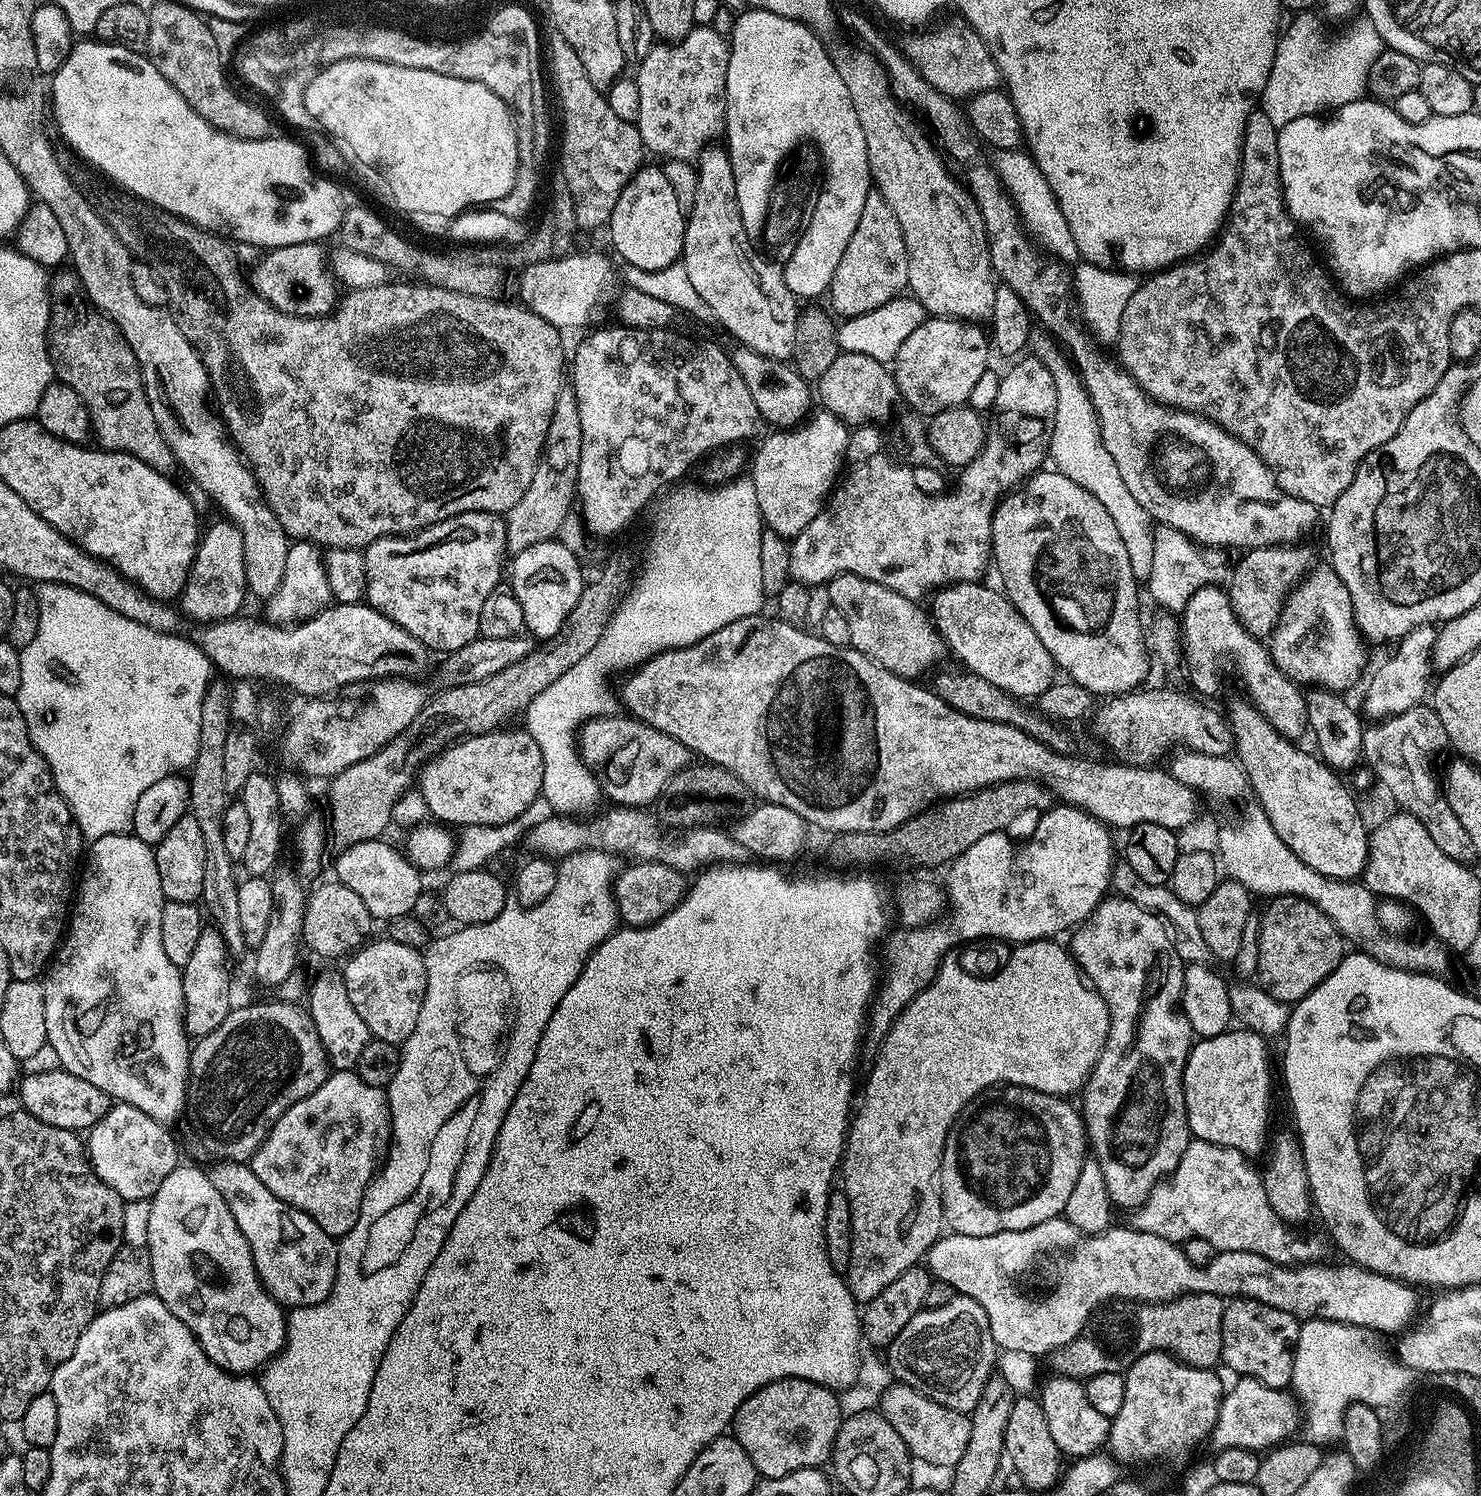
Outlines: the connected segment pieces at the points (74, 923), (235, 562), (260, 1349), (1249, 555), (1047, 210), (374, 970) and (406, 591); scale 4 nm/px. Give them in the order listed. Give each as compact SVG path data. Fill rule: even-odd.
M119 832L118 834L110 834L103 836L97 840L91 841L89 850L86 852L86 860L88 856L88 865L83 865L82 875L78 880L78 891L74 896L74 907L70 912L70 923L66 928L66 935L63 937L62 943L56 949L56 955L47 969L46 975L43 977L42 983L44 985L44 997L46 998L46 1034L48 1035L48 1044L54 1046L54 1050L58 1050L58 1058L60 1059L60 1068L65 1072L74 1074L78 1078L86 1078L86 1082L91 1082L93 1086L98 1086L98 1090L102 1090L113 1101L121 1104L127 1104L130 1108L137 1108L142 1110L142 1114L146 1114L150 1118L154 1118L159 1124L168 1126L171 1125L171 1120L176 1120L186 1108L186 1097L188 1095L188 1058L190 1055L190 1037L184 1030L184 995L182 994L182 978L180 977L181 969L174 966L174 962L170 962L170 958L166 958L166 950L162 947L162 910L166 903L164 895L162 894L162 878L158 878L158 866L156 865L156 853L153 845L142 842L128 832Z
M219 518L203 529L196 545L196 553L188 567L188 577L178 597L178 608L185 617L199 622L231 620L241 615L244 596L248 592L246 566L242 558L242 534L231 520Z
M181 1163L173 1172L166 1174L162 1178L162 1186L156 1188L156 1193L150 1197L152 1205L150 1206L150 1234L148 1235L148 1253L150 1262L154 1266L154 1282L152 1283L152 1292L161 1302L194 1334L194 1338L202 1346L202 1350L211 1360L218 1365L222 1371L229 1374L252 1374L255 1368L263 1369L269 1362L276 1360L283 1351L284 1345L288 1339L288 1322L286 1312L282 1305L264 1289L264 1283L260 1280L258 1270L254 1266L254 1258L250 1254L250 1246L238 1230L238 1222L234 1222L234 1214L230 1214L230 1206L226 1206L226 1198L214 1190L214 1182L207 1171L203 1172L200 1168L191 1168L190 1165Z
M1296 542L1271 544L1265 548L1249 548L1232 569L1232 580L1226 591L1232 599L1232 609L1236 612L1245 628L1257 638L1264 638L1280 623L1284 606L1293 594L1293 589L1304 579L1313 567L1312 552L1308 548L1299 548Z
M1017 150L999 153L995 158L997 159L994 161L996 174L1016 205L1027 231L1032 233L1045 249L1048 247L1053 257L1064 262L1076 260L1078 251L1070 226L1066 224L1066 218L1062 214L1062 206L1058 206L1058 198L1054 198L1054 190L1050 190L1050 182L1046 182L1046 174L1038 170L1031 155L1027 151Z
M387 938L375 940L365 943L347 957L348 965L342 968L346 990L354 1010L358 1010L362 1022L366 1022L369 1037L400 1046L414 1034L414 1026L418 1026L418 1010L422 1010L422 998L426 994L426 966L421 949L401 946Z
M463 512L416 532L380 537L363 549L367 604L402 626L433 653L456 653L480 636L478 606L466 604L466 620L460 620L460 602L474 600L470 598L470 588L460 588L460 526L470 526L470 534L482 540L482 596L486 597L490 584L501 583L500 571L506 568L508 543L504 521L505 517L495 512Z

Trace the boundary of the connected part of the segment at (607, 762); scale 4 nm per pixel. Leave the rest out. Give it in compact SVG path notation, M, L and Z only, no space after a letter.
M601 714L585 720L578 732L578 755L584 767L596 777L601 793L604 792L616 806L648 806L651 800L660 800L666 782L687 768L690 753L678 738L660 732L652 724L644 724L631 715L608 716Z

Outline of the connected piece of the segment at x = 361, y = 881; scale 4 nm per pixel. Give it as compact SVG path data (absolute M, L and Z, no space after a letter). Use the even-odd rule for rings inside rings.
M381 838L370 842L358 842L354 846L343 849L337 855L340 857L336 860L335 876L339 883L354 890L354 894L358 894L358 898L362 898L362 902L366 902L366 910L370 910L373 918L377 921L381 920L381 922L409 915L413 911L412 907L420 900L420 879L422 879L421 873L409 863L407 857L401 851L400 853L395 852L386 841L387 839Z

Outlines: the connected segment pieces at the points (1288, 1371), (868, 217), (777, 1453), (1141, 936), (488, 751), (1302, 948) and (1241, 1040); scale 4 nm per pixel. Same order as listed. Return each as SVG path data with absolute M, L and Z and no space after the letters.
M1232 1298L1225 1303L1222 1314L1223 1367L1233 1368L1237 1377L1249 1376L1271 1388L1287 1389L1292 1382L1292 1367L1301 1321L1286 1314L1286 1310L1274 1310L1266 1302Z
M873 190L862 205L862 218L858 218L858 226L846 245L846 254L842 254L838 270L834 270L830 289L831 311L840 318L866 314L897 299L907 287L908 251L906 238L902 238L902 226L898 226L898 217L879 190Z
M779 1380L759 1388L742 1406L730 1425L731 1435L750 1454L757 1473L773 1480L794 1470L825 1467L831 1461L842 1421L840 1400L833 1389L809 1380Z
M1116 894L1101 900L1096 911L1072 935L1074 936L1072 944L1070 943L1070 951L1076 963L1080 965L1081 971L1090 981L1092 987L1108 998L1120 998L1124 991L1142 989L1146 968L1158 958L1169 960L1172 956L1172 952L1169 951L1171 938L1167 936L1160 918Z
M526 730L508 731L457 739L419 769L418 791L433 821L445 826L506 824L542 795L544 767L538 742Z
M1281 896L1273 899L1260 920L1260 949L1256 952L1256 968L1260 971L1258 984L1274 999L1292 1006L1297 1000L1306 998L1310 990L1317 988L1322 981L1342 963L1346 955L1346 940L1334 922L1318 906L1297 896Z
M1229 1030L1217 1036L1206 1036L1193 1043L1184 1067L1184 1101L1188 1131L1195 1139L1253 1154L1265 1147L1270 1136L1268 1107L1272 1104L1272 1068L1268 1065L1265 1037L1245 1030L1237 1031Z

